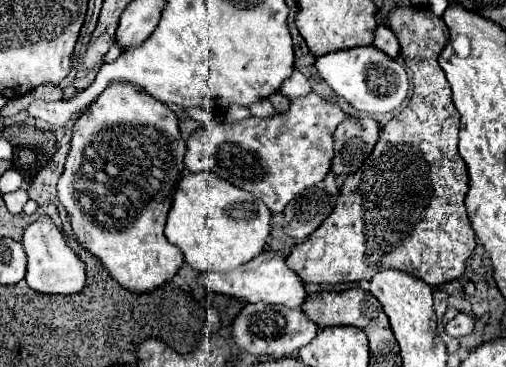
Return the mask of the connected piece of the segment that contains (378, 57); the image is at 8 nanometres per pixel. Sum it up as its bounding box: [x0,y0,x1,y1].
[315,45,407,115]

